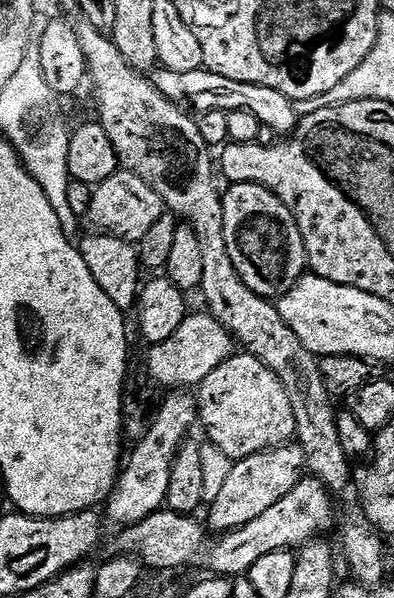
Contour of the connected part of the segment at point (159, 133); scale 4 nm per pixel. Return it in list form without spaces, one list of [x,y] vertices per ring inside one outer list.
[[[81,19],[79,23],[75,25],[75,30],[78,34],[78,42],[82,46],[84,60],[88,64],[90,88],[92,84],[93,90],[96,91],[96,112],[100,115],[97,116],[98,123],[106,130],[106,135],[114,145],[114,154],[118,154],[120,168],[142,178],[142,182],[150,185],[158,194],[158,198],[162,198],[165,209],[183,221],[187,227],[192,228],[194,234],[198,234],[202,254],[202,282],[198,291],[206,294],[207,315],[214,317],[230,333],[233,341],[239,347],[240,344],[244,347],[241,349],[247,355],[258,358],[258,362],[266,365],[278,378],[278,382],[282,382],[286,390],[286,398],[290,398],[290,406],[294,410],[296,423],[294,440],[302,450],[307,471],[315,479],[323,482],[329,493],[337,494],[336,492],[342,491],[347,484],[349,487],[353,483],[354,472],[351,466],[350,468],[348,466],[350,458],[346,450],[342,450],[342,441],[338,439],[336,426],[338,408],[337,405],[332,405],[335,404],[334,397],[326,390],[326,382],[322,382],[318,357],[310,350],[306,350],[298,334],[294,334],[294,330],[286,326],[279,307],[273,301],[263,300],[261,296],[254,294],[254,290],[250,290],[250,286],[246,286],[246,282],[238,278],[238,270],[234,270],[230,250],[226,250],[224,202],[221,189],[216,189],[218,176],[214,171],[214,156],[208,144],[202,142],[202,134],[198,134],[196,120],[188,117],[183,112],[185,109],[177,101],[166,98],[166,94],[162,94],[162,90],[158,90],[149,77],[148,80],[144,77],[147,75],[143,71],[128,65],[111,35],[94,30],[94,26],[90,26],[90,22],[86,19]]]

